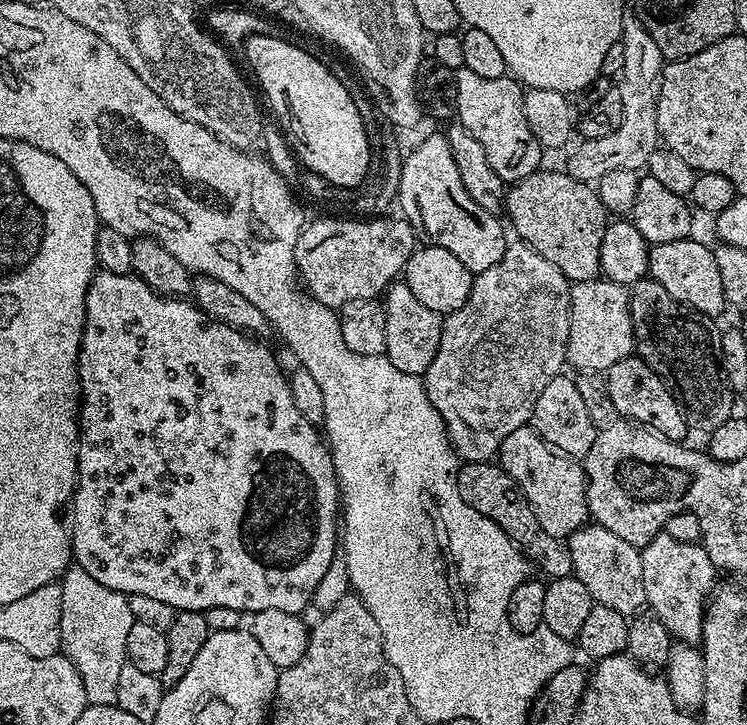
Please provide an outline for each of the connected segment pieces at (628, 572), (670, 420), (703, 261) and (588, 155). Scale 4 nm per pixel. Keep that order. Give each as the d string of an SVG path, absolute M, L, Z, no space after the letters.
M595 522L585 524L569 536L566 543L572 559L572 575L582 582L582 586L586 586L586 590L590 590L593 602L610 606L610 610L618 610L618 614L629 618L645 607L646 590L642 586L640 549L618 538L618 534L610 534L610 530Z
M633 354L622 358L622 362L614 362L606 373L608 381L608 397L614 402L617 417L643 424L651 428L660 436L668 440L683 441L684 435L690 432L690 425L684 418L684 411L680 409L672 391L668 389L662 377L652 369L645 360Z
M696 239L651 245L648 250L648 276L658 281L669 294L674 294L678 302L690 306L695 312L701 312L703 316L716 318L726 308L722 274L718 274L715 251Z
M626 12L622 20L620 43L624 45L624 68L618 75L616 90L622 95L622 126L602 138L580 142L568 156L566 171L569 176L598 182L602 174L610 170L634 170L639 173L647 169L650 154L661 143L658 130L658 94L661 74L666 63L654 38L642 26L635 13Z

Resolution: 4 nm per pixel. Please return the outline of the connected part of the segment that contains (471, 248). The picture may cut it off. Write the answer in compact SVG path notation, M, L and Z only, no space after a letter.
M440 134L440 136L428 136L424 141L421 142L420 145L417 146L416 149L413 150L412 153L405 155L403 157L401 166L400 166L400 191L398 193L398 208L400 208L405 217L409 221L416 222L416 219L420 216L420 224L419 227L422 229L424 227L424 232L429 236L431 243L435 245L437 248L441 248L442 250L450 250L450 254L454 254L454 258L458 258L458 262L462 262L462 266L466 266L469 270L472 271L473 274L481 272L482 270L490 270L490 266L494 266L494 262L498 262L502 258L502 254L507 250L508 245L510 243L509 237L504 237L504 228L500 225L502 222L500 216L495 216L494 214L490 214L486 210L482 210L482 206L478 206L478 202L474 202L474 198L470 198L470 190L466 190L466 186L462 182L462 174L458 172L458 162L454 158L454 154L450 150L450 146L448 145L448 137L447 135Z

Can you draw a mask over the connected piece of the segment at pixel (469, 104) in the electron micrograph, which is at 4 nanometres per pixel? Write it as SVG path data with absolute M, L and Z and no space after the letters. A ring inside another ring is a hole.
M466 67L455 69L455 73L458 90L455 119L482 142L482 150L486 150L486 159L498 178L515 182L537 172L541 167L542 147L527 125L523 110L525 89L520 81L511 75L481 78Z

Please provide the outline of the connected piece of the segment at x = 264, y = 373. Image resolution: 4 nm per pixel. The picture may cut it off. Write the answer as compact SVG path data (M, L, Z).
M100 270L100 271L97 271L97 273L96 273L96 275L95 275L95 276L93 276L93 277L92 277L92 281L91 281L91 282L90 282L90 286L89 286L89 287L88 287L88 289L87 289L87 290L86 290L86 318L85 318L85 319L84 319L84 333L83 333L83 334L82 334L82 342L81 342L81 343L80 343L80 357L79 357L79 358L78 358L78 374L79 374L79 375L80 375L80 391L81 391L81 394L80 394L80 418L79 418L79 421L80 421L80 447L79 447L79 448L77 448L77 449L76 449L76 489L74 489L74 491L73 491L73 492L72 492L72 499L71 499L71 501L70 501L70 509L71 509L71 508L72 508L72 524L71 524L71 520L70 520L70 539L71 539L71 542L72 542L72 559L73 559L73 561L74 561L74 564L75 564L75 567L78 567L78 568L81 568L81 569L82 569L82 570L86 570L86 574L90 574L90 578L94 578L94 579L95 579L95 580L97 580L97 581L98 581L98 582L102 582L102 586L110 586L110 590L118 590L118 591L119 591L119 592L123 592L123 593L124 593L124 595L125 595L125 596L127 596L127 597L129 597L129 596L133 596L133 595L134 595L134 594L146 594L146 598L154 598L154 599L156 599L156 600L157 600L157 601L158 601L158 602L166 602L166 606L170 606L170 607L171 607L171 608L175 608L175 609L176 609L176 611L177 611L177 612L203 612L203 613L204 613L204 612L205 612L205 611L206 611L206 610L210 610L210 609L211 609L211 608L213 608L213 607L214 607L214 606L230 606L230 610L238 610L238 611L239 611L239 612L241 612L241 613L242 613L242 614L251 614L251 613L253 613L253 612L261 612L261 611L262 611L262 610L286 610L286 611L287 611L287 612L294 612L294 613L297 613L297 614L300 614L300 613L303 613L303 611L302 611L302 610L303 610L303 608L304 608L304 607L306 607L306 606L307 606L307 604L308 604L308 603L310 603L310 602L311 602L311 600L312 600L312 599L314 599L314 598L315 598L315 596L316 596L316 591L318 591L318 590L319 590L319 588L320 588L320 583L322 583L322 582L323 582L323 580L324 580L324 579L326 579L326 578L327 578L327 576L328 576L328 571L330 571L330 570L331 570L331 568L332 568L332 559L334 559L334 558L335 558L335 556L336 556L336 559L337 559L337 556L338 556L338 513L339 513L339 512L340 512L340 511L341 511L341 508L342 508L342 497L341 497L341 495L340 495L340 483L339 483L339 482L338 482L338 481L336 481L336 471L335 471L335 470L334 470L334 462L333 462L333 461L332 461L332 453L331 453L331 452L329 452L329 451L328 451L328 446L327 446L327 443L325 443L325 441L324 441L324 440L323 440L323 439L322 439L322 436L321 436L321 433L320 433L320 432L319 432L319 431L318 431L318 428L317 428L317 425L314 425L314 424L311 424L311 423L310 423L310 422L306 422L306 418L302 418L302 414L301 414L301 412L300 412L300 411L299 411L299 410L298 410L298 406L294 406L294 394L290 394L290 386L289 386L289 385L288 385L288 376L287 376L287 375L286 375L286 372L283 372L283 370L282 370L282 369L280 369L280 364L279 364L279 362L278 362L278 361L276 361L276 360L275 360L275 358L274 358L274 357L272 357L272 352L271 352L271 350L270 350L270 349L268 349L268 348L267 348L267 346L266 346L266 345L264 345L264 344L259 344L259 342L258 342L258 341L256 341L256 340L259 340L259 339L256 339L256 338L253 338L253 337L252 337L252 336L251 336L251 335L248 335L248 334L245 334L245 333L242 333L242 332L240 332L240 331L238 331L238 330L237 330L237 329L236 329L236 328L231 328L231 326L230 326L230 325L228 325L228 324L223 324L223 323L222 323L222 322L220 322L220 321L218 321L218 320L212 320L212 319L211 319L211 317L209 317L209 316L208 316L208 315L207 315L207 314L206 314L206 313L204 313L204 312L203 312L203 311L202 311L202 309L200 309L200 307L199 307L199 306L197 306L197 305L196 305L196 303L194 303L194 302L193 302L193 301L192 301L192 300L191 300L191 299L188 299L188 298L177 298L177 297L175 297L175 296L164 296L164 295L163 295L163 294L161 294L161 293L160 293L160 292L156 292L156 291L155 291L155 290L153 290L153 289L152 289L152 287L151 287L151 286L150 286L150 285L149 285L149 284L147 284L147 283L146 283L146 281L145 281L145 280L142 280L142 279L140 279L140 277L139 277L139 276L137 276L137 275L135 275L135 274L129 274L129 273L112 273L112 272L108 272L108 271L105 271L105 270Z

